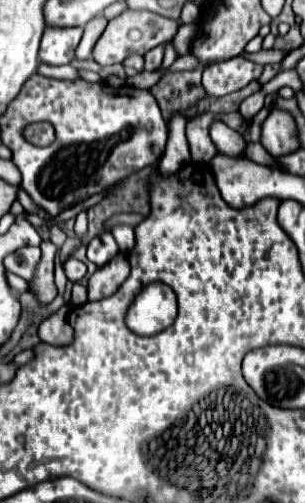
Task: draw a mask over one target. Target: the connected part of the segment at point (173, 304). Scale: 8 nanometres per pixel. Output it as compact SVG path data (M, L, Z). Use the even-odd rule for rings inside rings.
M161 282L149 284L133 300L127 312L127 326L139 336L159 334L169 328L177 316L177 296L175 292Z

